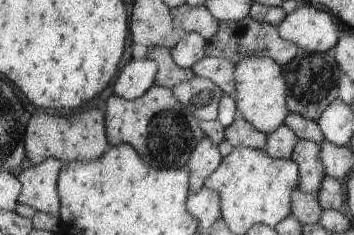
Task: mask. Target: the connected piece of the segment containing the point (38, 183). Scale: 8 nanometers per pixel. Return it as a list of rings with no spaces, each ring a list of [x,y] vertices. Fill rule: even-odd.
[[[49,158],[40,165],[25,167],[18,176],[22,186],[18,203],[29,205],[36,212],[59,216],[61,197],[58,195],[58,177],[64,166],[62,160]]]

